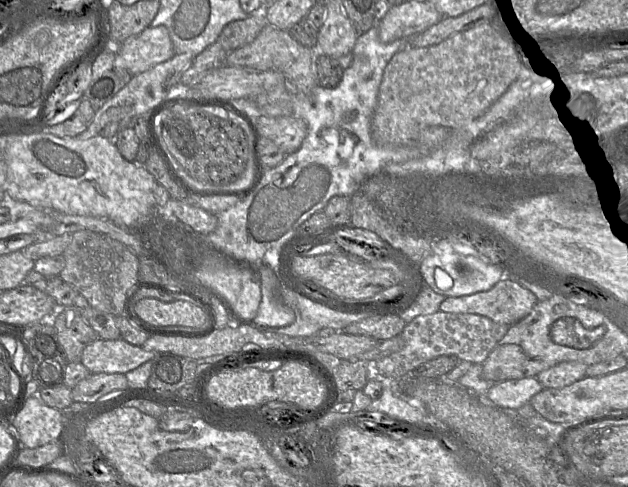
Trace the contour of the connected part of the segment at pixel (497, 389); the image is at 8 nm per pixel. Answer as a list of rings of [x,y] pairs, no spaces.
[[[526,377],[495,384],[488,390],[487,397],[498,408],[518,409],[543,389],[536,377]]]

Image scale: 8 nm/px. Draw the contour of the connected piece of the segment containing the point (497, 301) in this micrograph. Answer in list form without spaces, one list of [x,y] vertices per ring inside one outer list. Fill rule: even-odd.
[[[502,279],[490,290],[460,297],[446,297],[439,311],[477,314],[505,325],[526,317],[538,302],[536,296],[520,284]]]

